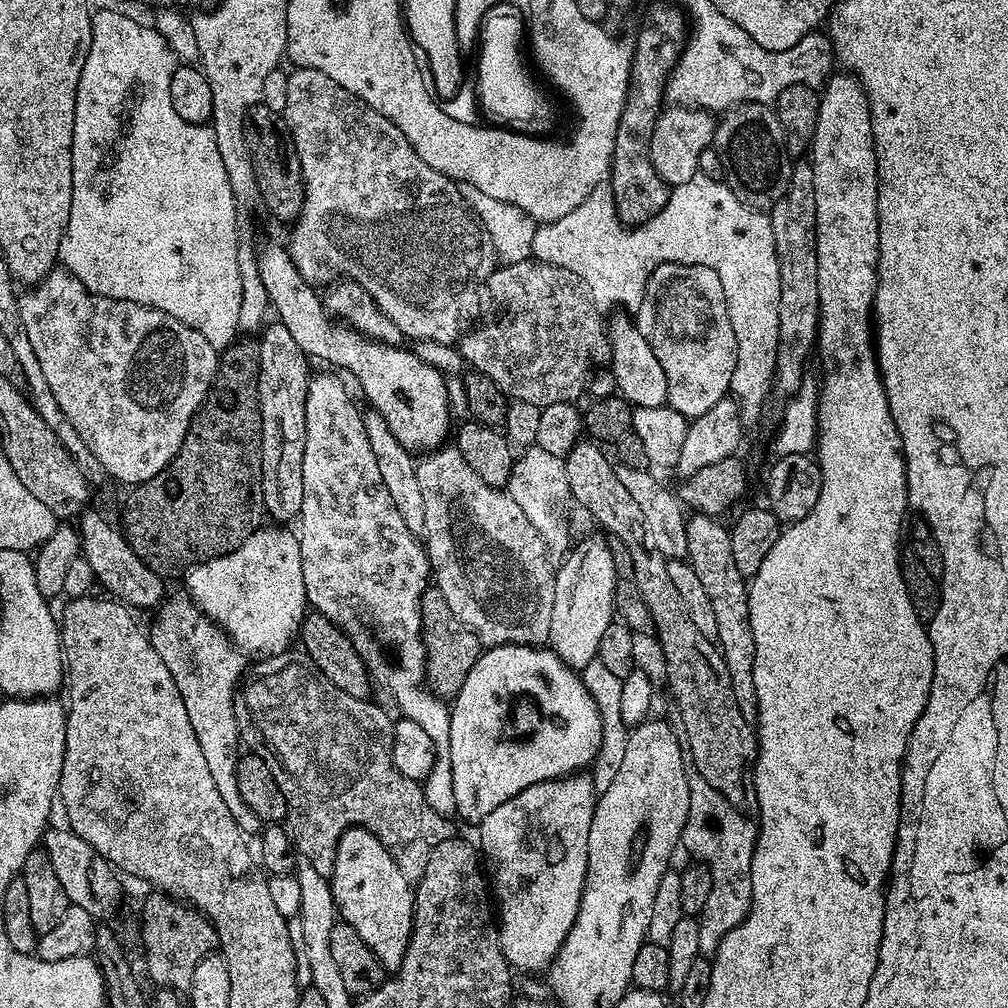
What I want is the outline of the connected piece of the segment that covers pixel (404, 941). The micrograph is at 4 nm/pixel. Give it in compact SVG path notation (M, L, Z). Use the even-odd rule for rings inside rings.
M347 828L338 842L336 858L331 861L330 868L330 883L339 919L358 930L362 942L366 942L366 946L374 950L378 962L382 962L386 970L399 970L412 937L412 918L416 915L416 902L413 885L406 878L406 874L398 870L398 862L394 862L390 850L370 830Z

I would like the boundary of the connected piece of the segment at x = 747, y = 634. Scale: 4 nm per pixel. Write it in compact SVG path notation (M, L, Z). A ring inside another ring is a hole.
M692 514L686 520L686 557L694 574L698 574L698 582L706 589L706 598L710 598L710 606L714 610L714 618L718 625L718 645L722 658L726 662L726 670L730 670L730 687L734 690L734 702L738 702L738 710L742 710L742 718L755 725L758 718L758 694L754 694L754 630L750 630L750 606L748 605L748 584L742 574L738 574L738 565L734 562L734 554L730 550L731 531L720 525L715 516Z

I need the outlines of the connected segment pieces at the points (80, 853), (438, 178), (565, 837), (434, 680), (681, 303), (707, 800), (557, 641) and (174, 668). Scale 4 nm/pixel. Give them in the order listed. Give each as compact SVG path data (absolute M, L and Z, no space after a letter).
M61 826L61 828L49 827L42 837L42 848L50 858L54 874L57 875L58 882L66 891L69 903L82 907L82 910L86 910L95 920L111 919L110 916L117 912L120 904L120 884L116 880L117 873L112 865L108 863L108 860L98 855L85 839L79 838L71 829L64 826Z
M297 67L295 71L296 73L293 71L288 78L286 106L282 115L285 122L288 123L304 179L302 210L300 216L291 225L292 233L289 234L288 241L286 241L290 258L294 262L294 266L298 266L298 274L302 274L304 281L313 286L321 286L320 284L332 286L341 278L355 280L369 292L382 314L398 326L404 338L412 342L433 340L454 345L453 336L456 336L460 329L464 329L469 319L476 315L477 308L477 299L473 294L456 295L463 288L471 289L473 286L480 285L488 275L498 268L494 242L490 238L490 234L480 224L480 219L476 217L476 213L466 202L466 198L462 198L460 184L451 180L446 174L434 170L434 166L426 166L426 162L422 162L422 158L418 158L418 154L410 146L406 134L402 134L402 130L398 130L398 126L394 126L394 122L390 122L390 118L380 116L378 110L374 110L369 104L362 102L354 94L350 94L350 90L342 90L342 86L338 86L338 82L334 82L334 78L326 78L326 74L322 74L318 70Z
M588 774L526 786L490 810L478 825L479 851L487 863L492 863L490 880L498 901L500 945L517 973L543 973L574 926L586 882L590 822L598 795L598 788L584 775Z
M435 586L427 588L420 599L420 627L424 634L424 652L428 655L426 683L437 696L455 698L458 690L462 690L462 682L466 682L466 674L478 662L482 651L480 639L450 610L446 598L442 598Z
M661 264L648 274L648 285L639 308L635 309L634 323L642 338L650 342L654 358L662 362L668 387L667 407L695 418L729 395L736 365L736 339L726 310L726 294L722 294L722 278L714 270L697 264Z
M692 774L688 781L690 814L686 818L682 848L710 870L710 898L706 898L706 906L698 917L698 944L701 957L711 958L715 956L722 938L726 938L734 926L748 917L748 908L752 904L752 859L758 828L739 808L726 802L726 798L718 794L710 782L706 782L706 778Z
M603 535L600 536L588 536L577 548L575 545L555 569L554 611L550 613L548 644L573 670L582 670L596 659L602 633L616 616L616 558L613 545Z
M171 596L155 613L156 621L150 627L154 650L160 648L158 658L166 662L166 670L170 670L182 694L182 702L186 702L190 726L194 726L194 734L200 732L198 746L204 744L202 754L206 754L208 765L212 764L212 760L216 760L216 764L220 764L220 760L237 760L236 746L238 748L241 739L236 725L234 702L238 695L238 685L246 672L245 653L200 611L197 604L192 603L191 596Z

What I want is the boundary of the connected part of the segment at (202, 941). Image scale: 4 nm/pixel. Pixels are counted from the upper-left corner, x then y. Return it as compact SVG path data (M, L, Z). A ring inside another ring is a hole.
M159 890L149 891L140 916L144 919L144 962L156 988L168 988L171 992L187 993L194 975L194 966L202 958L213 955L220 948L220 939L212 921L203 912L168 896Z

